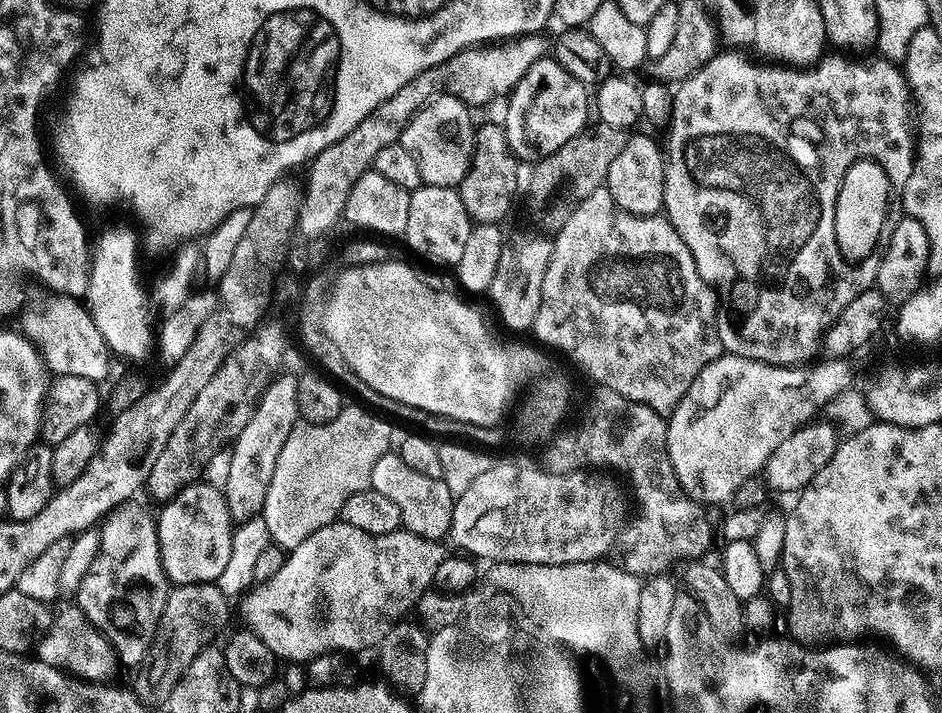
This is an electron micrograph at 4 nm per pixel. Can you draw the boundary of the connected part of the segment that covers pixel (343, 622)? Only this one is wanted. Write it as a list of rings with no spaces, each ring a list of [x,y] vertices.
[[[333,522],[314,530],[306,542],[302,542],[298,547],[291,549],[285,555],[282,562],[282,570],[274,574],[274,578],[257,583],[256,589],[248,596],[248,624],[247,631],[254,633],[266,646],[276,655],[277,661],[291,662],[293,664],[303,665],[305,662],[318,658],[327,652],[338,652],[341,654],[353,654],[352,652],[364,652],[367,648],[375,649],[389,632],[397,627],[396,624],[403,618],[404,614],[410,609],[415,609],[419,598],[424,592],[433,587],[434,577],[436,575],[436,566],[438,555],[429,541],[422,539],[418,534],[413,532],[391,532],[390,534],[366,534],[366,530],[358,530],[358,526],[350,526],[343,522]]]

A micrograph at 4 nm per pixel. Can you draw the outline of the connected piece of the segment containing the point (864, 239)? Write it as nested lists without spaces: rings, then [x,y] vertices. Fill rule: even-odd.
[[[856,160],[842,178],[842,186],[838,190],[834,206],[834,234],[838,238],[838,250],[849,262],[861,262],[872,251],[875,253],[885,235],[889,220],[888,176],[884,172],[887,172],[885,165],[874,160]]]

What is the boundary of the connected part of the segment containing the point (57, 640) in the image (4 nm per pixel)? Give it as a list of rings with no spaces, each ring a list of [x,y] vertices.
[[[78,606],[64,608],[52,617],[52,623],[39,637],[35,645],[35,655],[42,663],[58,668],[77,680],[87,680],[89,684],[102,684],[113,679],[118,657],[111,641],[85,618],[84,612]]]

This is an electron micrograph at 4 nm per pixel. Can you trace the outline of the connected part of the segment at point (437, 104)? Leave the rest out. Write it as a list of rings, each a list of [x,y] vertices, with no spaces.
[[[438,96],[418,110],[402,130],[398,143],[406,146],[410,158],[414,158],[421,184],[456,188],[464,181],[476,145],[474,123],[468,112],[471,112],[469,105],[457,96]]]

